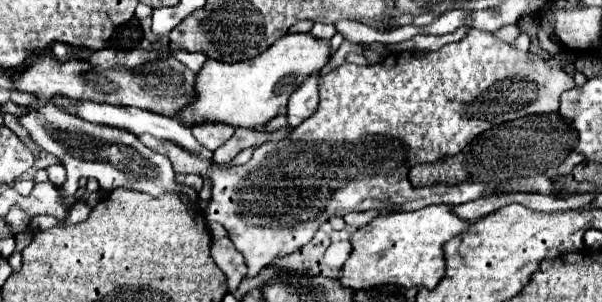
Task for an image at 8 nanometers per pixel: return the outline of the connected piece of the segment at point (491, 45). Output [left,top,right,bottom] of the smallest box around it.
[139,29,573,279]

